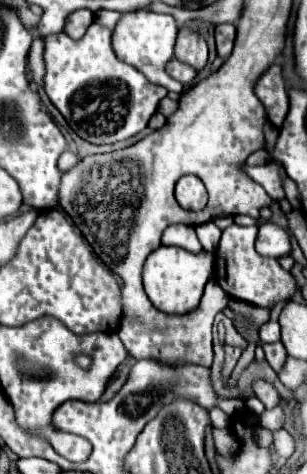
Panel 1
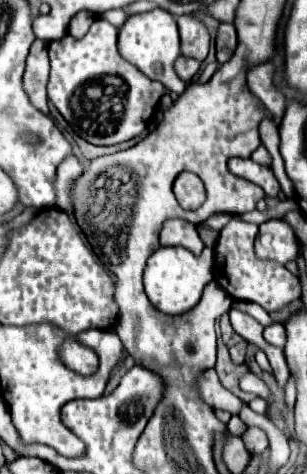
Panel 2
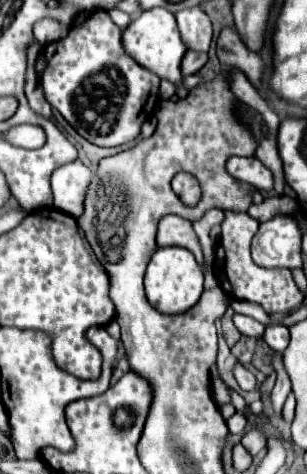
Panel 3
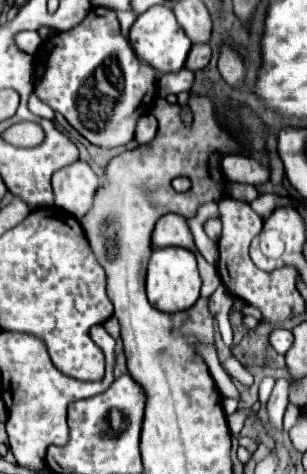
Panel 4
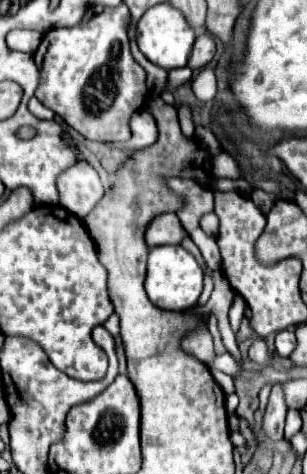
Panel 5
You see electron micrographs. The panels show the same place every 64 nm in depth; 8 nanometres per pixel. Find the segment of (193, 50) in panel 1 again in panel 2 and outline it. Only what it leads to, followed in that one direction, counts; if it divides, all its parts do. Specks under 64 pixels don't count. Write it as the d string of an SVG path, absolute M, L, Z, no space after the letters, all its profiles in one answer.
M178 16L180 30L180 54L204 62L208 56L210 34L202 22L194 16Z

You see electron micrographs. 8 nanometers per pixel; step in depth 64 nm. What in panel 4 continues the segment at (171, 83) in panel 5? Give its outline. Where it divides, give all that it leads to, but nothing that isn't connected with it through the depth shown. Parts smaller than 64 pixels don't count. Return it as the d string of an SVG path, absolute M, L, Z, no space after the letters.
M182 68L180 72L168 73L161 76L157 83L158 97L166 98L170 94L177 95L189 91L194 84L195 76L190 70Z

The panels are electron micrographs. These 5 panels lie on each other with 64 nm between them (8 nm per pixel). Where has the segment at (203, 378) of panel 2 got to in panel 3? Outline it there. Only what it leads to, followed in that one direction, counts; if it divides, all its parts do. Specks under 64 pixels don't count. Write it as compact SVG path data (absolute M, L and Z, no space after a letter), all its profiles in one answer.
M212 376L210 378L210 392L212 392L212 398L214 398L214 402L218 406L224 406L224 404L230 404L232 402L228 386L218 376Z

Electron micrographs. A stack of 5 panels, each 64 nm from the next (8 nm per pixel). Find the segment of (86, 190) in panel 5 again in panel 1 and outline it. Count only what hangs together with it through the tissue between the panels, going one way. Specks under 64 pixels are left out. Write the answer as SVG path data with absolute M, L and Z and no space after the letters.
M64 150L62 156L60 156L60 160L58 160L58 168L60 168L62 172L66 172L66 170L70 170L72 166L76 166L76 162L78 162L78 156L76 156L74 152L70 152L70 150Z

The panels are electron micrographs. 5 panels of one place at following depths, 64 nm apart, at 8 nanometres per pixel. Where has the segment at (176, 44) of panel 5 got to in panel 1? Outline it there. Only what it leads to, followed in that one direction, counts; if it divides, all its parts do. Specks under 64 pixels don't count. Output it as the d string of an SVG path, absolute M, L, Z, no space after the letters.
M134 10L134 12L124 12L112 30L112 48L116 50L118 60L124 60L126 64L134 66L140 70L152 84L164 86L170 92L182 92L182 84L172 80L164 66L168 60L174 56L174 44L176 44L176 34L178 26L170 14L158 14L152 10Z

